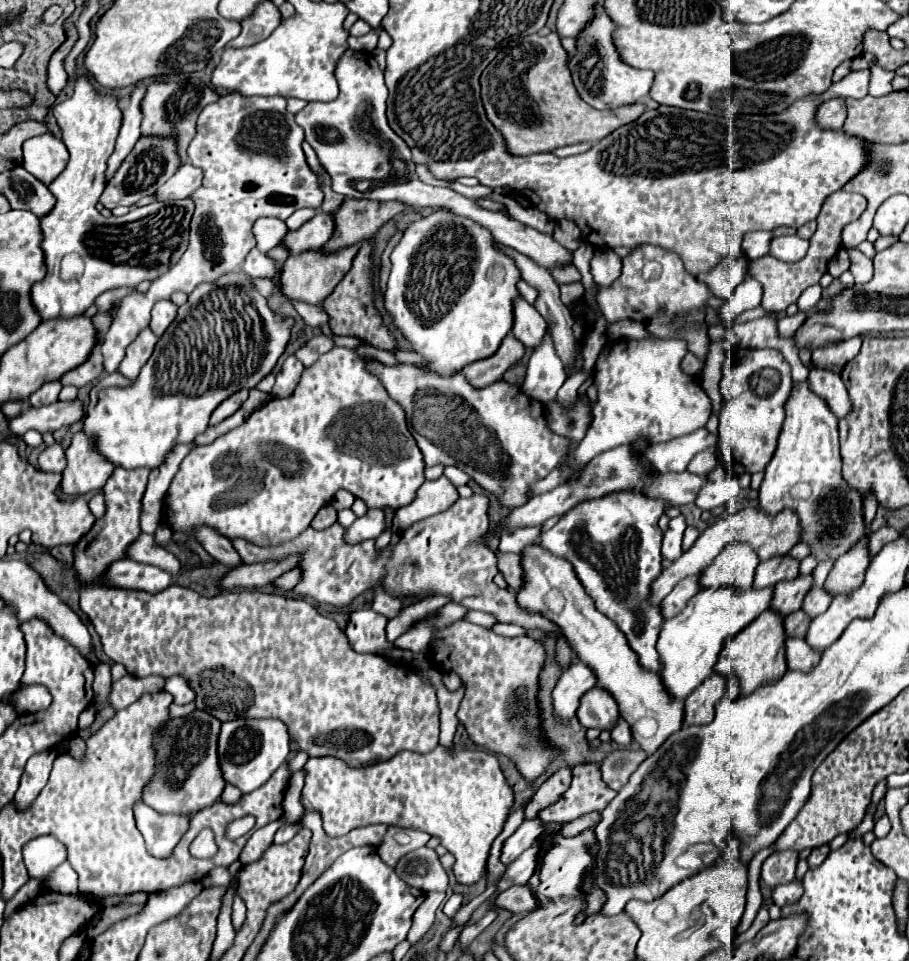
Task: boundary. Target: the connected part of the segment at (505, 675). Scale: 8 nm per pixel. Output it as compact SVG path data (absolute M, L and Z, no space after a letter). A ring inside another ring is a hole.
M458 619L448 629L438 631L436 639L438 637L440 637L440 641L434 647L430 661L434 663L436 669L456 671L460 675L460 679L466 683L466 695L460 703L458 719L466 727L470 739L480 747L486 747L494 753L510 757L516 763L522 777L526 781L534 781L540 773L544 773L546 765L554 757L554 751L538 735L540 719L538 719L538 707L536 707L536 703L538 703L536 691L538 691L538 673L544 663L542 643L534 641L530 637L524 637L524 635L522 637L500 637L486 627L472 625L464 619Z

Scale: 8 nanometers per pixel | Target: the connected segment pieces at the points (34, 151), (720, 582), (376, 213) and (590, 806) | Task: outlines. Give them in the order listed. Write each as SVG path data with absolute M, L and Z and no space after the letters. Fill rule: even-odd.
M50 131L32 137L24 143L24 169L30 171L34 177L50 185L58 173L64 171L64 165L68 163L68 149L64 141Z
M732 543L702 573L700 587L702 589L734 587L738 591L746 591L752 587L754 569L758 563L760 563L758 555L748 545Z
M346 199L338 209L338 227L322 247L326 253L336 253L344 247L358 245L370 239L386 221L404 211L398 201L378 203L368 199Z
M580 763L574 767L572 787L548 809L542 809L538 819L544 823L568 823L580 817L580 813L602 811L616 797L614 789L608 789L600 777L596 763Z

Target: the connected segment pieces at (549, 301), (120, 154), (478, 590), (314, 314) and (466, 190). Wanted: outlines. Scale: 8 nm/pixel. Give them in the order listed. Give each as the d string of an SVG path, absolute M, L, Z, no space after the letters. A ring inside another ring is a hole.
M496 243L496 247L498 247L502 253L510 255L510 257L516 261L516 267L518 267L520 273L522 273L522 279L538 291L538 299L536 299L534 307L536 307L536 309L540 311L540 315L546 319L546 323L548 323L548 327L550 327L550 331L552 331L552 339L554 339L554 345L556 345L556 353L560 355L560 359L562 359L562 363L564 363L564 367L566 367L568 363L572 363L572 357L576 355L576 339L574 339L574 335L572 335L572 323L574 323L574 321L572 321L570 309L560 301L560 289L558 289L556 281L552 279L552 275L550 275L546 269L540 269L540 265L536 265L534 261L528 261L528 257L524 257L522 253L516 253L514 249L504 249L504 245L500 245L500 243Z
M136 87L132 93L132 103L130 107L124 111L124 119L122 119L122 127L120 127L120 135L116 139L116 149L108 159L108 169L106 169L106 179L112 177L112 173L116 173L116 169L122 165L122 161L128 157L128 153L132 151L134 143L140 137L140 121L142 121L142 113L140 113L140 101L144 97L146 89L144 87Z
M474 493L468 499L460 497L448 511L426 517L424 521L416 521L416 525L410 525L408 529L400 531L400 541L396 545L386 545L384 549L376 549L374 539L354 543L354 545L346 543L344 541L346 527L342 527L338 521L320 531L308 527L294 541L288 541L274 549L258 547L242 539L232 541L232 545L236 547L244 563L280 561L296 553L300 557L296 565L300 569L300 581L292 591L300 595L308 595L318 603L346 607L364 591L376 589L380 585L388 595L396 599L400 597L400 593L424 593L424 589L428 589L428 593L432 595L450 597L454 603L464 605L468 611L474 609L474 611L492 613L500 623L516 623L520 627L534 627L546 633L554 633L556 663L564 671L576 659L576 655L568 639L562 637L560 627L548 621L546 617L542 617L542 613L524 611L516 601L516 593L500 589L494 583L494 575L498 573L496 555L486 545L478 543L478 539L488 531L488 525L490 525L488 505L490 505L490 499L486 493L482 495Z
M294 303L296 311L300 313L300 317L304 319L306 325L310 327L320 327L320 325L326 325L330 323L330 317L328 313L324 311L322 305L308 305L308 303Z
M454 181L454 183L452 183L452 189L454 189L454 191L458 191L460 195L468 197L468 199L486 199L486 197L490 197L490 195L492 195L492 189L490 189L490 187L486 187L486 185L464 187L464 185L460 185L458 181Z

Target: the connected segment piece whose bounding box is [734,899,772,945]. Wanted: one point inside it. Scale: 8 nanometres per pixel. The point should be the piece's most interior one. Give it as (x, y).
(761, 919)

